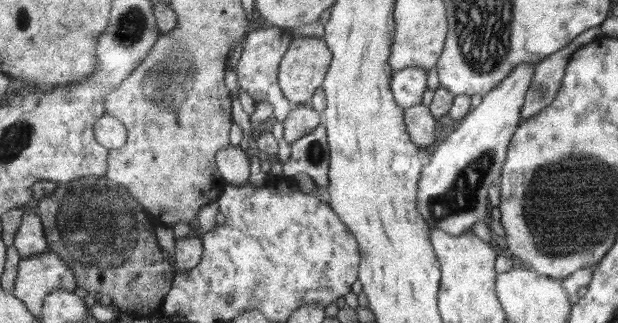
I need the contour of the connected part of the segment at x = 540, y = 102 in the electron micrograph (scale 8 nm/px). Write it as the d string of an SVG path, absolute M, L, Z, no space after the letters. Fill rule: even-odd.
M600 26L583 30L563 48L545 56L534 64L533 76L528 89L525 91L523 104L519 111L520 121L533 116L554 99L560 80L564 75L565 65L568 63L572 52L585 44L589 44L599 36L602 36Z

